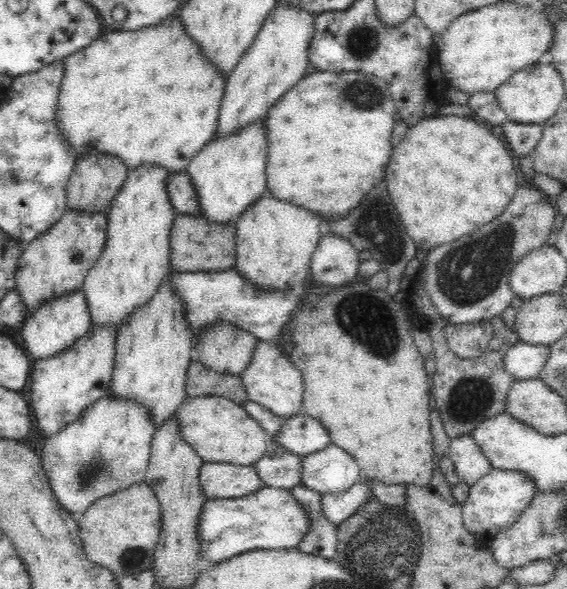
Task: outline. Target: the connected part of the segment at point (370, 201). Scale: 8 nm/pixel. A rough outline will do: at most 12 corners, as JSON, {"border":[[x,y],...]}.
{"border":[[380,180],[330,234],[382,264],[388,296],[400,290],[416,244]]}

